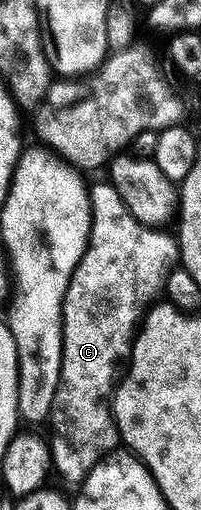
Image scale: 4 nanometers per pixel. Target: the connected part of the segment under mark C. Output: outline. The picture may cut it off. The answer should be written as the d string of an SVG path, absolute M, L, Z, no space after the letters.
M101 180L88 187L89 196L89 247L86 248L84 256L79 260L79 264L75 268L75 272L71 276L71 280L67 284L67 292L63 300L63 308L61 309L61 339L63 340L63 352L61 353L61 379L57 385L55 392L55 400L53 401L53 412L51 415L51 423L53 422L53 440L50 439L48 449L51 453L52 467L62 474L69 482L80 484L84 482L85 478L91 472L91 468L95 468L95 464L101 461L107 454L112 454L118 449L119 435L117 433L117 426L113 423L113 411L111 409L111 395L115 385L115 379L119 374L119 366L117 370L117 361L124 359L128 355L129 347L132 345L135 329L138 327L143 313L150 305L153 299L162 293L167 277L167 267L169 261L178 257L179 251L177 248L177 239L172 233L164 234L164 229L156 226L145 226L138 218L131 216L131 212L127 208L127 204L123 204L123 200L119 196L119 192L115 192L115 188L108 182L108 180Z

